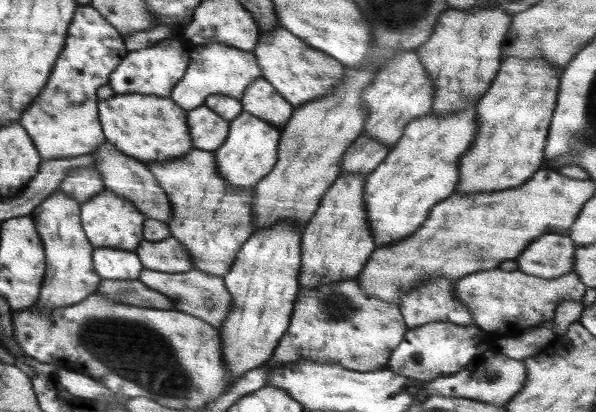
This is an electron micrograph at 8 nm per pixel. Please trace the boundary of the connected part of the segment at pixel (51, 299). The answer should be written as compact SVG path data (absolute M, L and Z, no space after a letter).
M58 191L40 204L31 219L38 225L47 248L47 279L36 306L40 308L66 307L83 302L97 293L104 277L96 271L96 247L83 225L83 203L66 192Z

